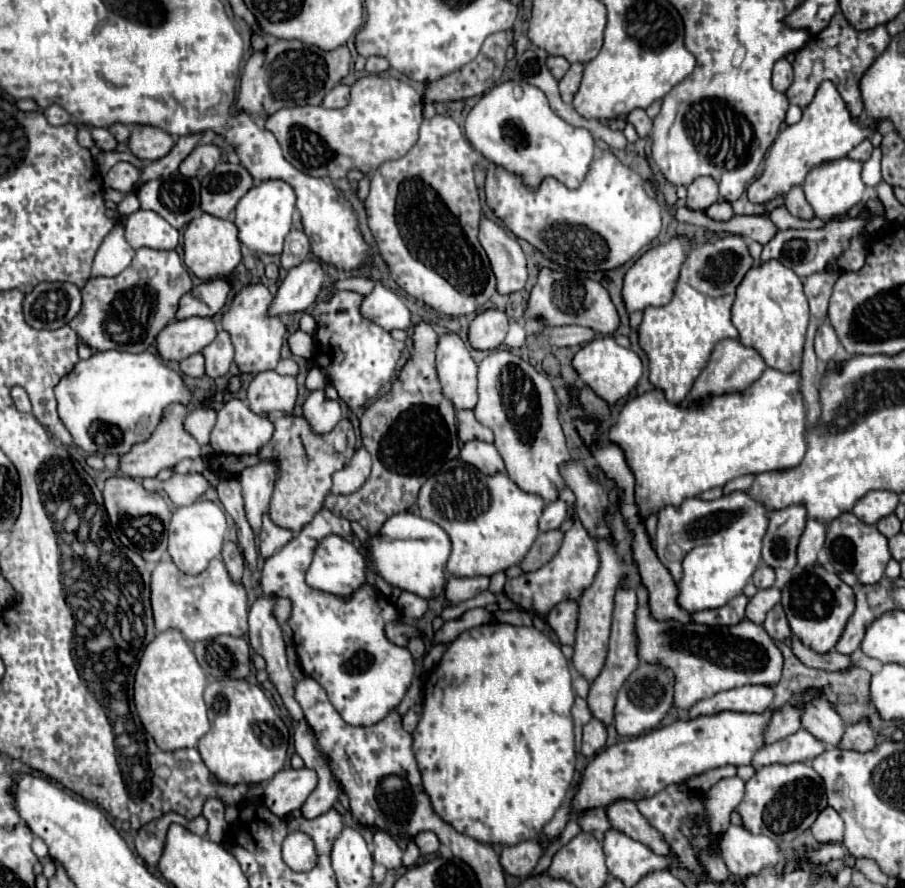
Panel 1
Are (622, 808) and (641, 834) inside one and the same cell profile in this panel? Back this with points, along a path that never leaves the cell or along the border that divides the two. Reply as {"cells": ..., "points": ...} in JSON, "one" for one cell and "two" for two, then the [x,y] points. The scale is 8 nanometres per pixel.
{"cells":"one","points":[[627,817],[642,828]]}

